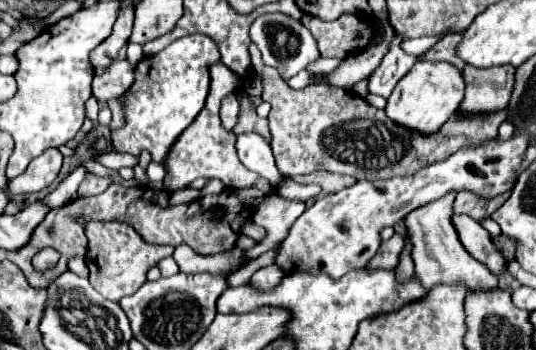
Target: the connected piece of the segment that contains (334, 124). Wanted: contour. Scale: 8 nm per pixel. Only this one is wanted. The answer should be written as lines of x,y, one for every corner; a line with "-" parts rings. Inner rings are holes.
254,43
250,44
249,53
256,74
263,79
262,100
272,104
268,114
272,136
270,148
276,168
284,178
310,174
314,170
330,170
356,180
410,176
418,172
418,168
440,162
452,154
452,150
464,142
464,134
470,136
468,144
498,136
498,126
508,116
508,108
488,114
456,112
438,132
426,136
418,130
392,122
386,118
384,110
370,106
364,98
350,94
350,90
330,86
306,86
302,90
292,90
275,68
262,66
261,53

